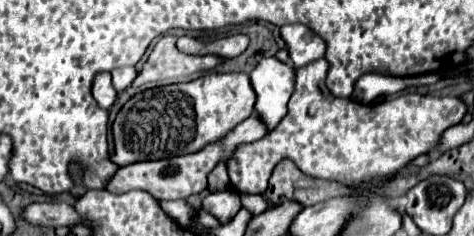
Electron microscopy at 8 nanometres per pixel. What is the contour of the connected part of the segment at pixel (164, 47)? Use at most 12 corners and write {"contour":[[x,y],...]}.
{"contour":[[177,36],[155,44],[133,86],[191,76],[217,68],[225,58],[183,54]]}

